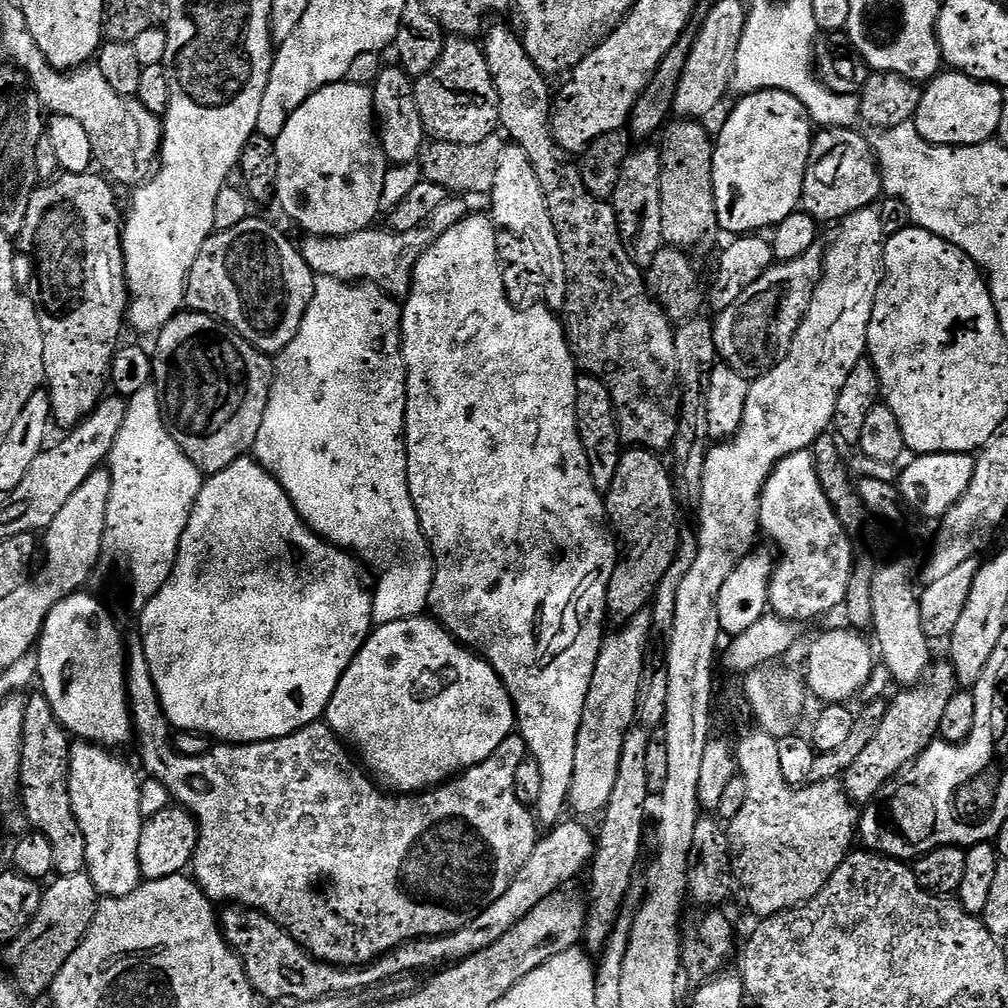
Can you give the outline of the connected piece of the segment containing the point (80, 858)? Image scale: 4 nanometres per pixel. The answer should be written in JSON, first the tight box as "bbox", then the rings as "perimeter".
{"bbox":[20,694,86,876],"perimeter":[[[43,694],[27,697],[22,742],[22,766],[20,767],[20,791],[22,812],[35,831],[48,839],[56,858],[55,871],[60,876],[72,876],[85,871],[86,842],[72,809],[68,789],[68,761],[70,736],[56,720],[50,702]]]}

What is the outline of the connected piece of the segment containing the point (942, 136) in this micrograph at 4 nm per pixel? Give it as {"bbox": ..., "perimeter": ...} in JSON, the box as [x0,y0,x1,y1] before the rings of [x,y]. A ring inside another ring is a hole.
{"bbox":[914,70,1005,146],"perimeter":[[[944,70],[923,89],[914,117],[914,131],[926,142],[941,146],[989,143],[999,133],[1005,89],[970,78],[964,72]]]}

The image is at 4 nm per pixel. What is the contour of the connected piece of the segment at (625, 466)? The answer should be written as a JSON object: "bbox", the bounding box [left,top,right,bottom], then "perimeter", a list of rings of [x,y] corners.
{"bbox":[606,448,680,626],"perimeter":[[[632,448],[620,457],[618,474],[606,494],[606,516],[616,527],[618,548],[622,555],[619,557],[616,570],[610,578],[608,587],[608,603],[606,616],[616,626],[624,626],[640,616],[644,608],[656,596],[660,583],[668,576],[668,571],[675,562],[676,545],[680,542],[680,532],[676,529],[676,508],[678,509],[677,485],[674,483],[673,473],[668,473],[666,465],[660,461],[657,453],[649,452],[647,448]]]}

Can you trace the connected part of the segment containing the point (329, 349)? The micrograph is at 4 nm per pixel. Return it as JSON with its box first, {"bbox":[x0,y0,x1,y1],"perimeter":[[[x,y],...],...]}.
{"bbox":[254,276,434,625],"perimeter":[[[322,276],[316,281],[316,289],[312,295],[310,306],[304,315],[304,321],[300,327],[299,334],[294,338],[294,342],[290,342],[290,346],[286,346],[278,353],[274,360],[274,379],[272,382],[272,393],[268,399],[266,406],[266,414],[262,418],[262,426],[258,430],[258,438],[256,439],[256,447],[254,449],[254,458],[256,461],[268,471],[268,473],[277,480],[280,485],[286,490],[288,496],[292,499],[292,505],[296,507],[296,512],[300,515],[301,520],[320,537],[321,540],[327,540],[330,544],[335,544],[337,548],[351,550],[361,561],[369,560],[378,571],[381,572],[380,581],[377,582],[376,588],[374,584],[373,597],[373,615],[377,625],[389,624],[390,622],[398,622],[399,620],[409,620],[415,616],[425,615],[426,609],[429,607],[432,598],[432,573],[434,571],[434,561],[431,551],[428,546],[428,540],[424,536],[424,531],[420,529],[418,522],[418,514],[416,507],[412,501],[410,486],[408,485],[408,446],[404,442],[404,415],[406,414],[406,406],[408,405],[408,370],[404,366],[404,342],[402,339],[402,308],[398,303],[395,304],[386,293],[383,292],[383,287],[377,286],[375,283],[359,282],[359,283],[344,283],[334,278]]]}

